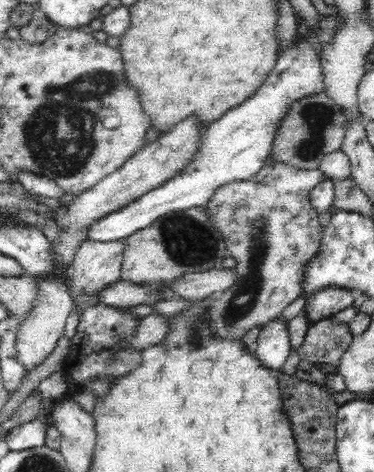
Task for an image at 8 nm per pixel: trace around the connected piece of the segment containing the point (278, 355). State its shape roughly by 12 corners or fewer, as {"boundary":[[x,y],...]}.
{"boundary":[[277,318],[260,329],[253,347],[269,371],[282,371],[292,349]]}

